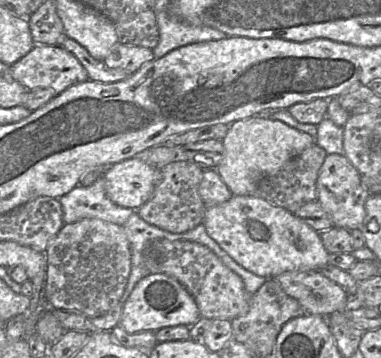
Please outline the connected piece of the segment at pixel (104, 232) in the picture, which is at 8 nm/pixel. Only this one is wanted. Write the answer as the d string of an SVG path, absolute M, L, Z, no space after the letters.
M100 219L64 224L48 243L45 257L43 297L52 310L92 318L108 312L123 296L131 271L131 250L122 225Z

